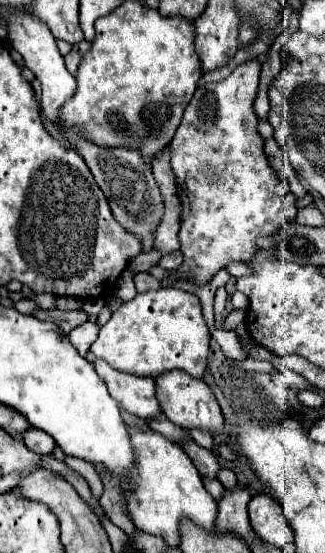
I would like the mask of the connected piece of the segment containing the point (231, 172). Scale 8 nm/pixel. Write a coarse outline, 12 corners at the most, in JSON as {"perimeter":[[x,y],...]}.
{"perimeter":[[257,60],[199,86],[169,144],[189,274],[295,220],[253,112]]}

